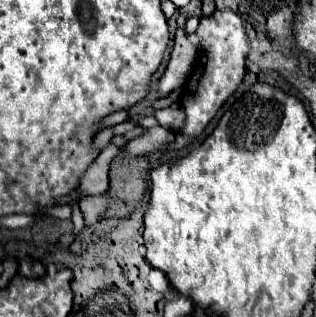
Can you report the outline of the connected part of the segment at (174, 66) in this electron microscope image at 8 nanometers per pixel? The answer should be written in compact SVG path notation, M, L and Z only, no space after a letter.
M177 29L175 33L175 47L171 51L171 59L167 65L167 71L163 73L159 81L159 91L163 97L167 97L173 89L183 87L196 65L199 58L199 49L193 39L185 33L185 29Z

